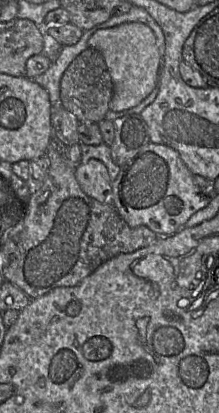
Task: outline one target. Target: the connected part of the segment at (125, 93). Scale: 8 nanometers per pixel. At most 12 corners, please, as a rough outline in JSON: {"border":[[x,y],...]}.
{"border":[[143,23],[96,31],[113,82],[110,110],[139,105],[160,79],[161,56]]}

